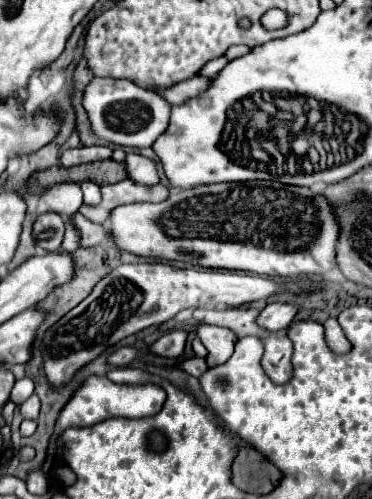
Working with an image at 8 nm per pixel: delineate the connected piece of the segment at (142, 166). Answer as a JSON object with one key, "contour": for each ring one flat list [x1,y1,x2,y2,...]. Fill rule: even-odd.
{"contour":[[130,152,126,156,126,168,128,168,128,176,134,182,140,182,140,184,156,184,160,180,158,172,154,170,152,158,142,156,138,152]]}

